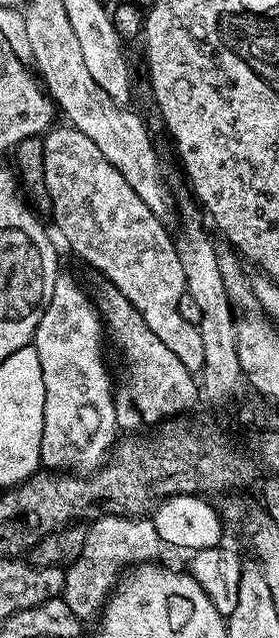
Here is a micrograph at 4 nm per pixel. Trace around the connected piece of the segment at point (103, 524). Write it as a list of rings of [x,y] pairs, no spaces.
[[[104,515],[101,519],[91,520],[88,527],[88,540],[84,542],[82,557],[74,561],[64,573],[64,593],[63,598],[70,609],[81,621],[88,619],[95,620],[100,612],[104,610],[104,604],[108,602],[109,595],[116,588],[126,569],[131,569],[142,563],[151,563],[159,560],[162,544],[158,537],[158,529],[154,529],[151,518],[133,517],[131,515]]]

